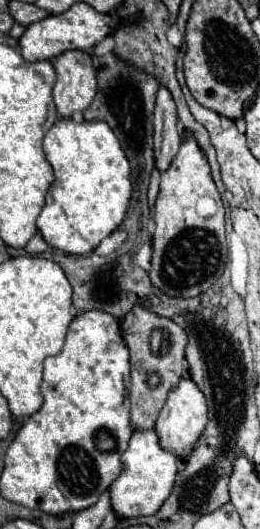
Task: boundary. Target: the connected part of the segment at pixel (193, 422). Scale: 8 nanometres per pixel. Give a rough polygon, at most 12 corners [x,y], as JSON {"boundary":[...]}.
{"boundary":[[190,378],[170,390],[154,432],[186,458],[206,426],[206,398]]}

